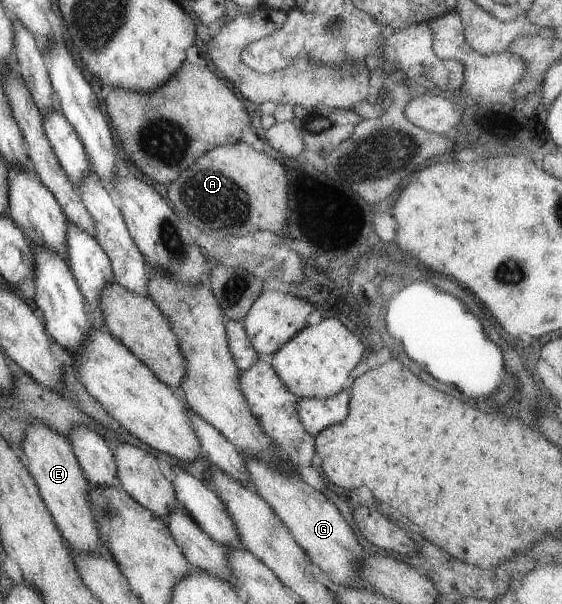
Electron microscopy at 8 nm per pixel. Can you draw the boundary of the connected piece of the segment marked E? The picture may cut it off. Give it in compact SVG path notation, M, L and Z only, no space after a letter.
M34 421L25 428L20 448L28 460L28 472L34 479L40 498L66 546L74 553L104 554L105 549L99 543L99 530L88 500L89 482L79 467L66 434Z

